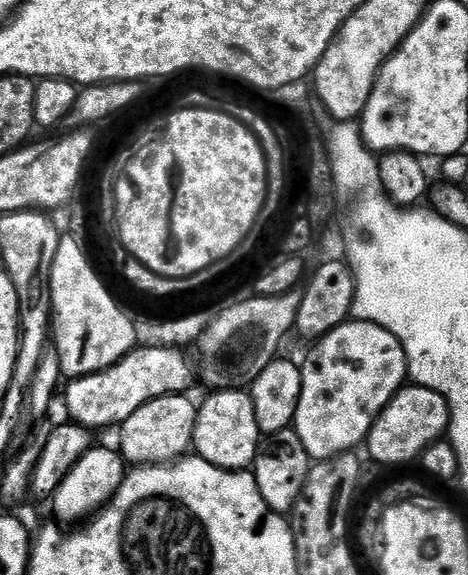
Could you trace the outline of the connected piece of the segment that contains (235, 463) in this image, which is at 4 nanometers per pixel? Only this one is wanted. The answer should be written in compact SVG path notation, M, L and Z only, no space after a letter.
M218 390L199 403L194 424L192 446L199 457L225 468L248 468L256 461L262 441L258 420L254 416L251 393L239 390Z

